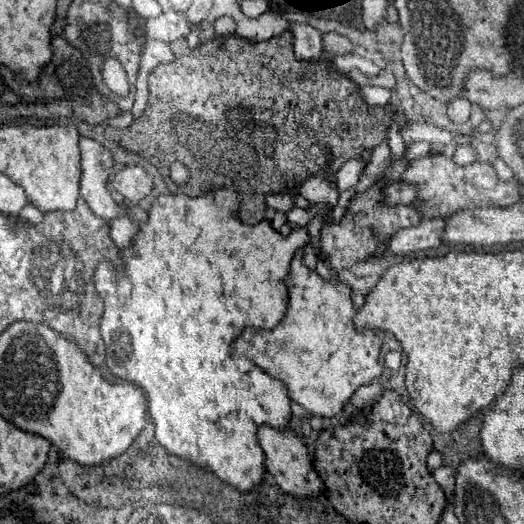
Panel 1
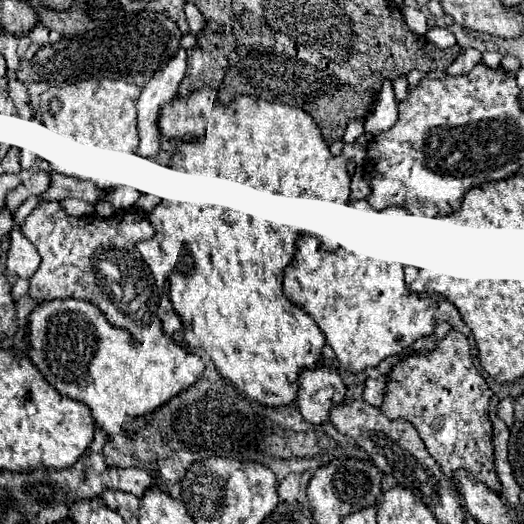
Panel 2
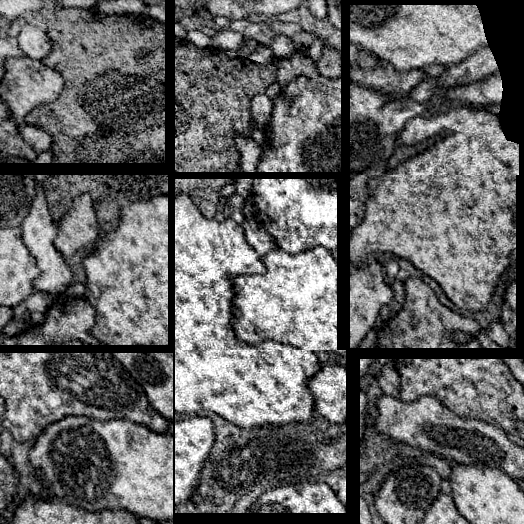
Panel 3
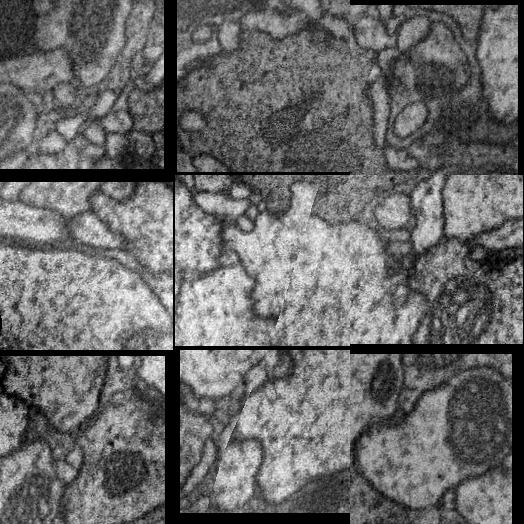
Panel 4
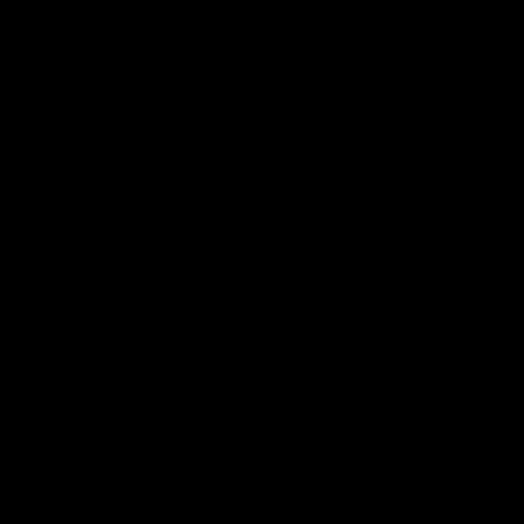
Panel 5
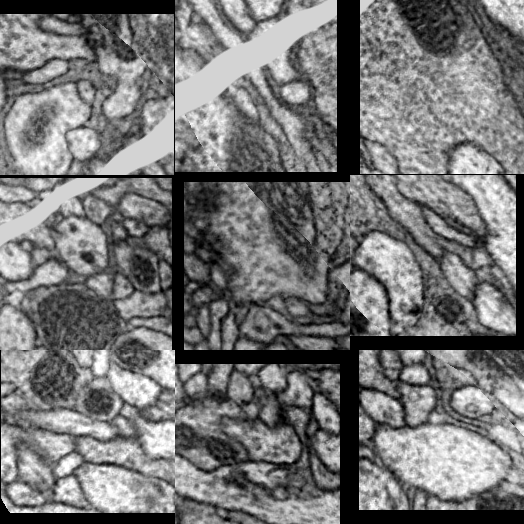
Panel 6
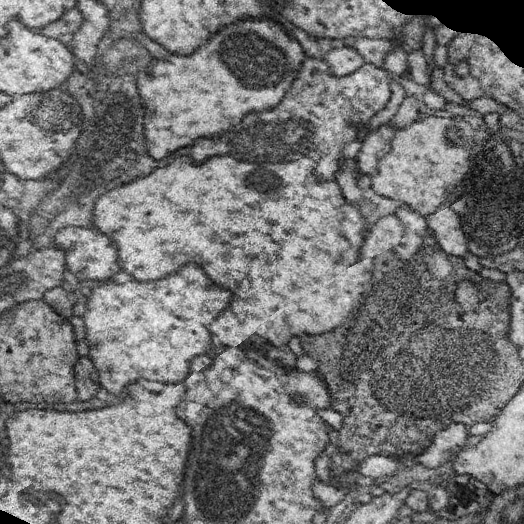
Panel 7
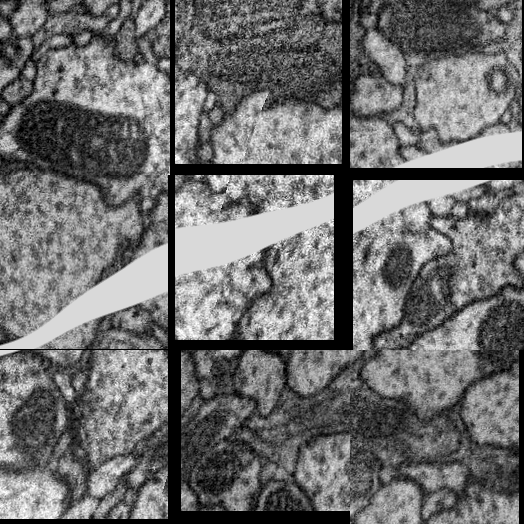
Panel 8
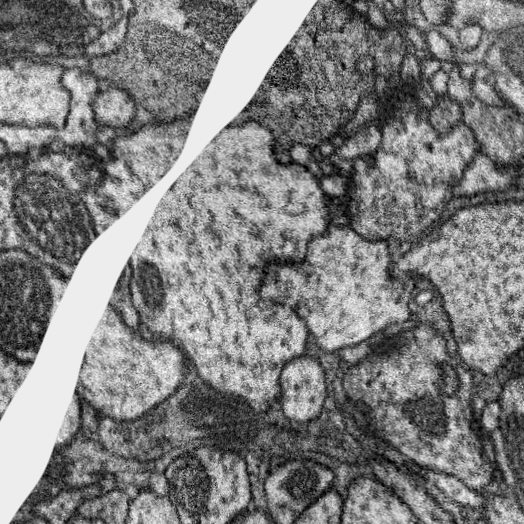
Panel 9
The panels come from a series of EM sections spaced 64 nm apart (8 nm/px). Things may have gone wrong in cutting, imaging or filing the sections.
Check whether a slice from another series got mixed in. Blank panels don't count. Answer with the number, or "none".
6

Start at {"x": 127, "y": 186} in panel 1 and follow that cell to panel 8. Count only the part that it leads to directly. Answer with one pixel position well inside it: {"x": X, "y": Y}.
{"x": 373, "y": 95}

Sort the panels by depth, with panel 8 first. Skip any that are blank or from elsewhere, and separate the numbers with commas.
8, 7, 2, 3, 9, 4, 1

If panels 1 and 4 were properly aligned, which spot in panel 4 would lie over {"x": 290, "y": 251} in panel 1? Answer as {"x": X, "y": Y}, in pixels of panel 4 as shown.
{"x": 239, "y": 246}

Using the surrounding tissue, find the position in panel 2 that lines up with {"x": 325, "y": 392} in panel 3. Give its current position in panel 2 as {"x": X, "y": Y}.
{"x": 319, "y": 397}

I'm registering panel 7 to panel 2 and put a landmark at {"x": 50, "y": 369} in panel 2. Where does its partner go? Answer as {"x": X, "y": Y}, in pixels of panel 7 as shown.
{"x": 235, "y": 34}

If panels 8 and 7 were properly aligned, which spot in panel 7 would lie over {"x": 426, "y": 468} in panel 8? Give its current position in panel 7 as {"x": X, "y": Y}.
{"x": 94, "y": 52}

